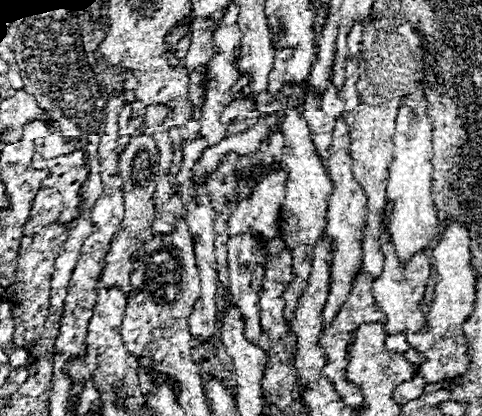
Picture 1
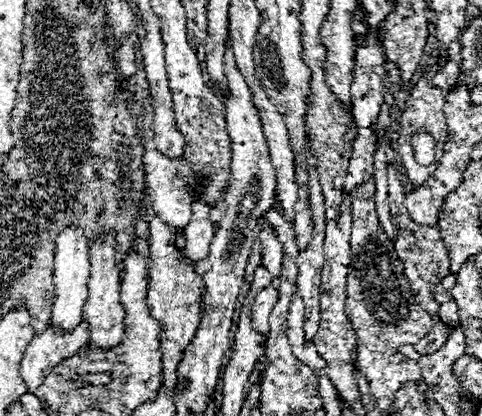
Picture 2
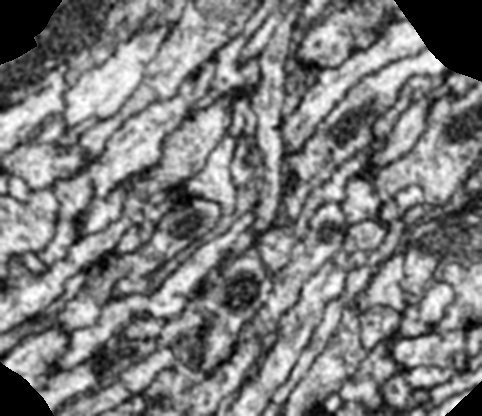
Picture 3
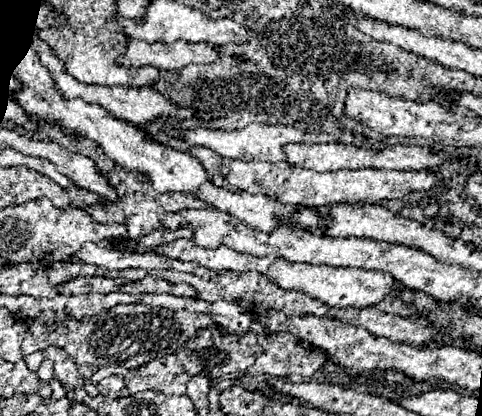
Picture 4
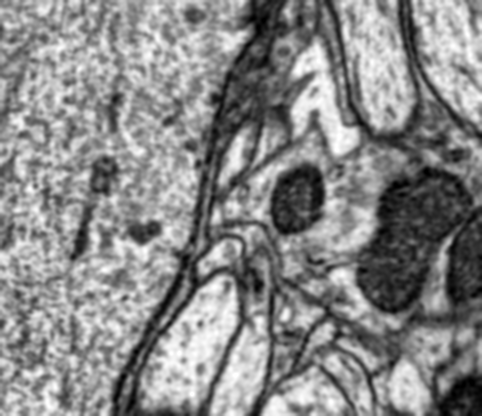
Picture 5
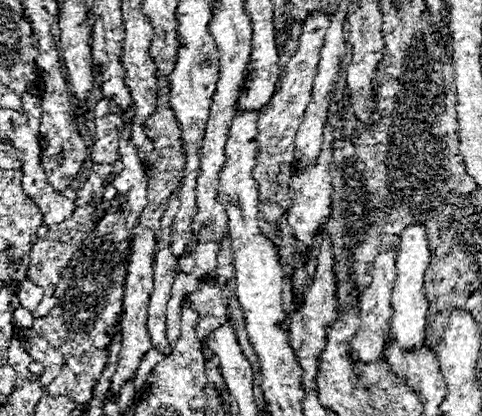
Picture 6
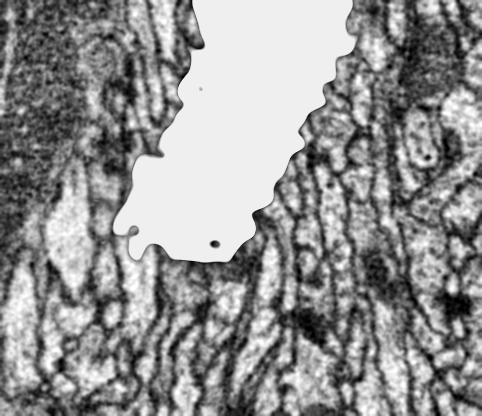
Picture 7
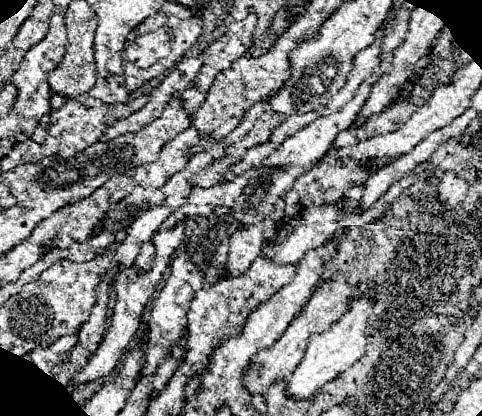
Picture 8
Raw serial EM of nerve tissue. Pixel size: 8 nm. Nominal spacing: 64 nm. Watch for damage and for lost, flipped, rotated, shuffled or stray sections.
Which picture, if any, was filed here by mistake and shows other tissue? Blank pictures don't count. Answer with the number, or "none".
5

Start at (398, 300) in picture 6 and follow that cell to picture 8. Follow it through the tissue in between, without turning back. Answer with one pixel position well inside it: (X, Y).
(328, 354)

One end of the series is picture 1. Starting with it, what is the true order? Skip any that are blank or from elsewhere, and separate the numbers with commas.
1, 3, 7, 8, 2, 6, 4

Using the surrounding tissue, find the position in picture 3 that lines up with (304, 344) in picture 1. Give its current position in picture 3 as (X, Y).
(99, 254)

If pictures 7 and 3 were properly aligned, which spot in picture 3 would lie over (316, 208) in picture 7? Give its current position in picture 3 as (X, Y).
(296, 243)

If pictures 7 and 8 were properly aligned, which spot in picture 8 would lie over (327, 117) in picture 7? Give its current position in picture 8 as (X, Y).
(243, 85)

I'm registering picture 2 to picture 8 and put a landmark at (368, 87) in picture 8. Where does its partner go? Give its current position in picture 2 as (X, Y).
(229, 31)

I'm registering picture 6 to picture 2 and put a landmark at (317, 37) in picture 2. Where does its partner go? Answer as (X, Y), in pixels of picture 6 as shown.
(156, 38)

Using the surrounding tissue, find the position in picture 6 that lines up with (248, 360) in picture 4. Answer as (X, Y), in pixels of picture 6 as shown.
(99, 165)

